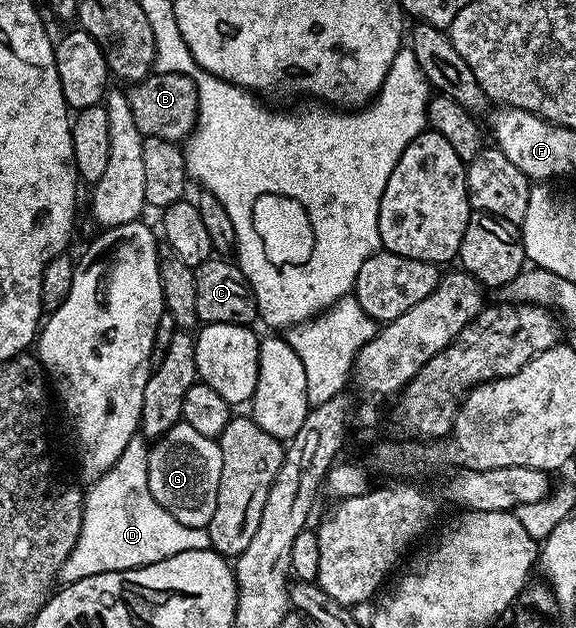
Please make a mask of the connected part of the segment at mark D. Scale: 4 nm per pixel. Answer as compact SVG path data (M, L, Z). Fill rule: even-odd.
M136 437L125 445L125 453L117 457L117 461L94 480L91 488L86 488L83 501L83 520L81 533L69 557L65 557L65 565L61 565L58 582L66 585L76 583L85 577L93 577L97 573L110 571L128 571L134 567L144 567L150 563L161 561L165 557L173 557L186 551L206 551L211 546L206 527L186 527L173 517L157 501L153 501L153 493L149 493L149 450L148 440Z

